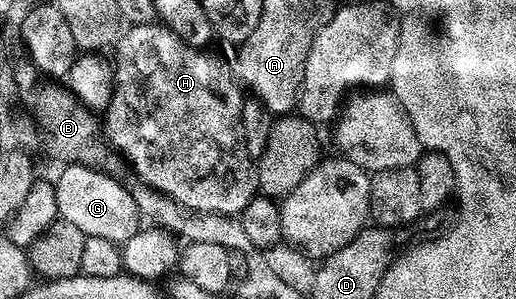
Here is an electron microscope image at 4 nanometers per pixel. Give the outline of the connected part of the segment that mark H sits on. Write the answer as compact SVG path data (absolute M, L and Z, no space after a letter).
M158 21L150 24L127 26L121 32L116 44L117 51L118 63L116 59L114 96L111 97L110 104L104 109L104 115L106 115L106 117L104 116L104 129L111 146L117 151L117 154L129 166L130 163L134 166L135 171L140 175L138 177L141 182L151 186L154 190L159 190L160 193L167 194L168 197L174 198L180 205L192 210L211 211L212 214L241 216L244 205L248 205L248 201L252 201L255 195L259 194L259 189L255 160L246 151L246 142L242 139L243 88L240 86L231 64L229 67L220 56L209 55L209 50L199 49L186 43L185 40Z

